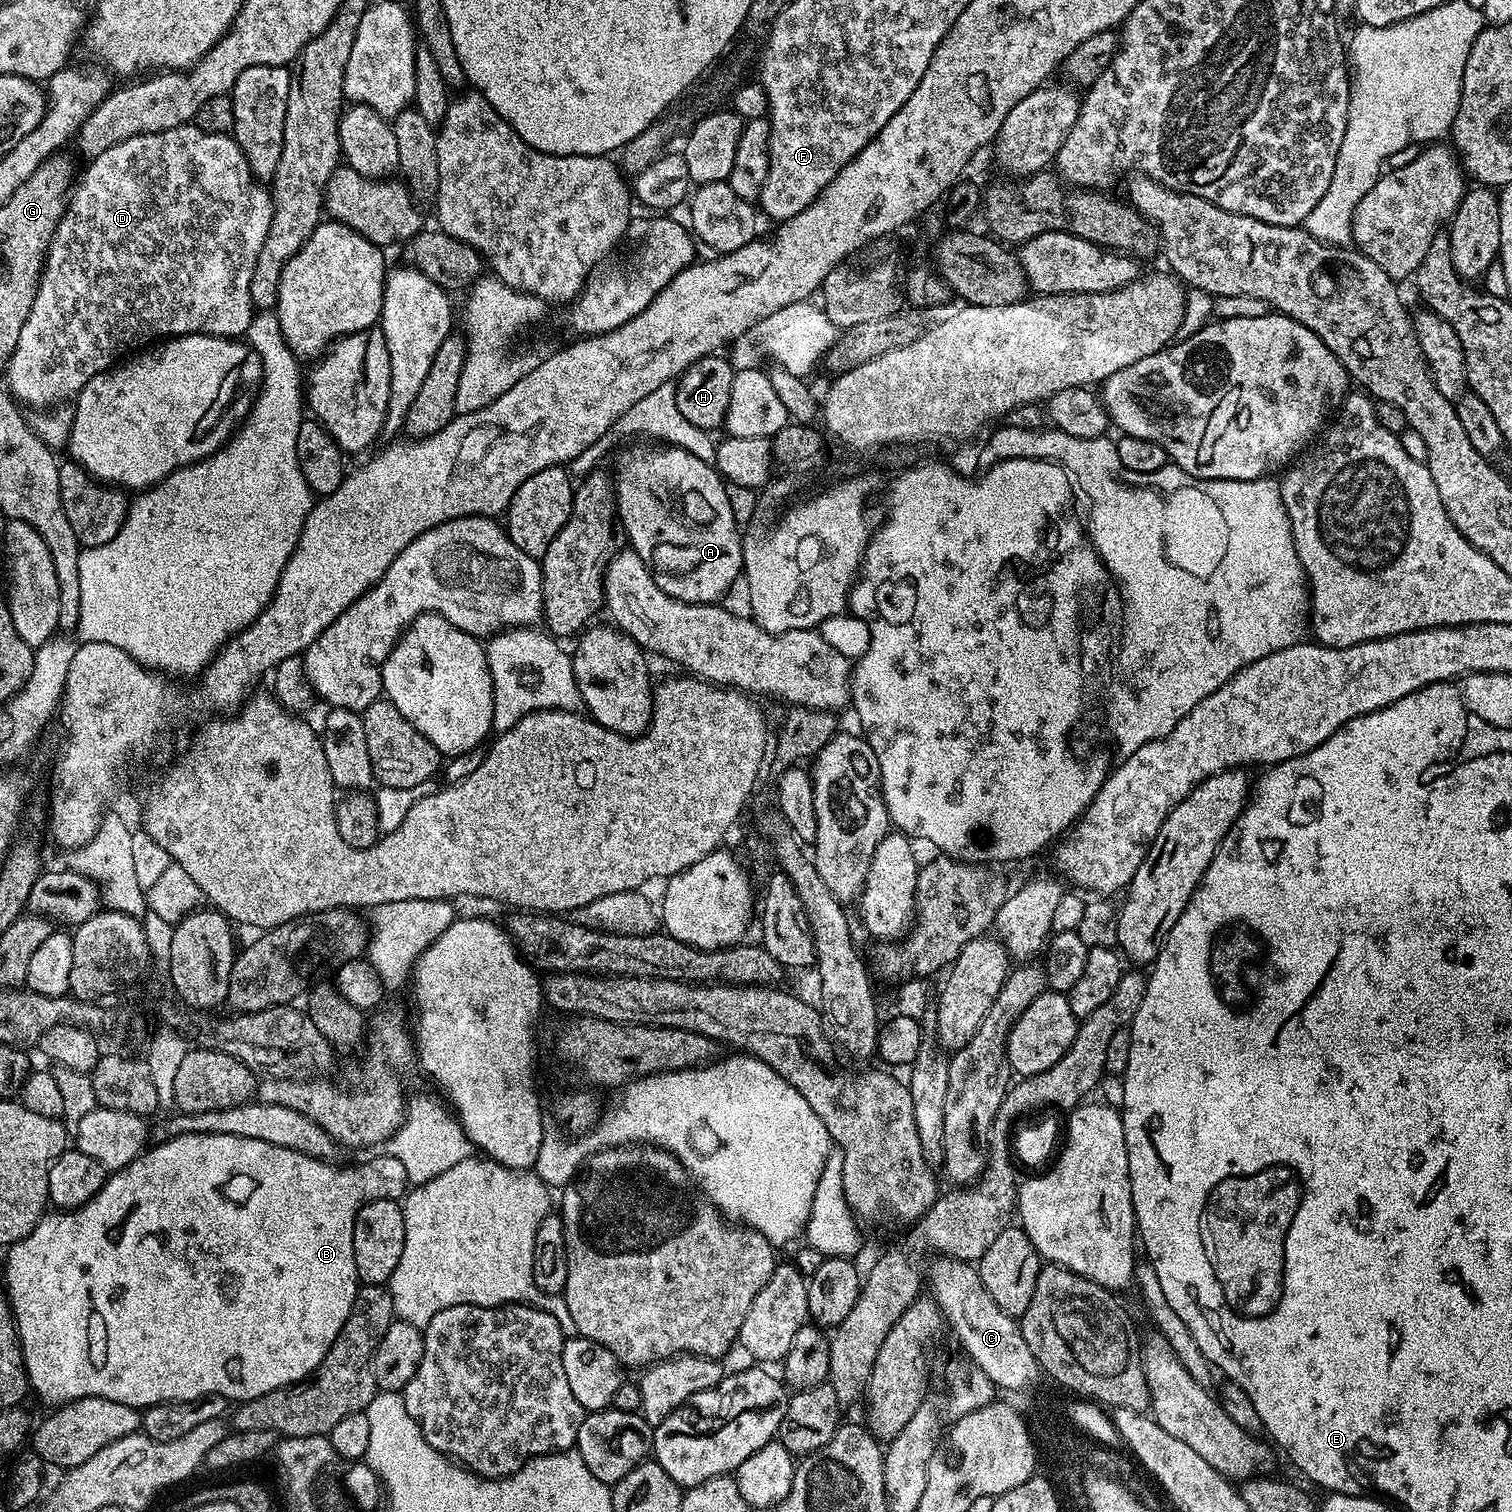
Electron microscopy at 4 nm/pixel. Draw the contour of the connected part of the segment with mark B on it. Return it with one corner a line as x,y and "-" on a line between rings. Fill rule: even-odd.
186,1134
185,1136
173,1136
161,1139
157,1148
149,1147
147,1151
131,1160
125,1168
119,1172
113,1172
107,1177
90,1202
86,1202
80,1208
71,1210
52,1210
37,1222
34,1230
26,1238
22,1238
17,1244
7,1249
8,1257
4,1260
4,1284
9,1305
12,1309
16,1323
16,1339
20,1342
20,1353
24,1355
24,1371
28,1374
29,1389
44,1404
48,1406
63,1406
73,1404
82,1398
106,1398
114,1402
122,1402
126,1406
143,1410
152,1404
165,1404
171,1400
197,1400
200,1396
218,1394
225,1396
229,1402
243,1402
253,1400
262,1394
270,1394
270,1390
284,1388
288,1384
296,1384
299,1380
309,1376
313,1370
326,1358
330,1346
338,1338
346,1318
350,1318
352,1307
356,1301
356,1263
354,1262
354,1222
358,1218
358,1210
369,1200
403,1199
409,1189
408,1179
400,1170
400,1163
391,1158
384,1160
372,1160
369,1164
360,1164
357,1168
335,1168
335,1163
327,1160
319,1160
313,1156
302,1154
298,1150
290,1150
286,1146
274,1146
270,1142
258,1142
258,1138
238,1138
230,1134

